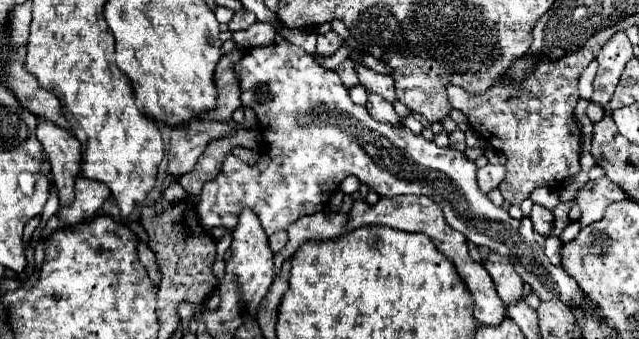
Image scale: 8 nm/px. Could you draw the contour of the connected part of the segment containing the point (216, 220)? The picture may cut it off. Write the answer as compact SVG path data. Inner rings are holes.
M289 41L271 43L265 47L249 49L243 55L243 61L237 63L237 75L241 79L241 101L243 105L251 107L257 113L259 129L263 133L263 139L267 143L267 151L261 151L255 165L243 163L235 155L227 155L223 159L223 167L219 175L213 181L207 181L203 185L203 191L199 195L199 221L203 227L223 227L227 231L233 231L237 227L239 213L243 209L251 209L267 235L273 235L281 229L287 229L291 223L295 223L303 215L313 215L327 209L327 203L331 195L337 191L341 181L349 175L355 175L363 185L373 189L379 197L399 197L399 195L427 195L435 197L441 205L447 223L463 233L467 241L475 245L485 245L491 251L497 251L503 257L509 257L515 271L521 275L525 283L533 287L533 291L539 295L541 301L547 299L559 299L565 305L575 305L585 311L585 315L595 313L595 303L591 299L585 299L583 291L579 291L579 285L575 279L571 279L563 269L549 263L545 257L541 245L537 247L537 239L531 227L531 219L513 219L509 217L505 207L493 205L487 195L477 185L477 165L465 157L463 151L455 147L439 147L435 141L423 139L423 135L411 133L405 125L389 125L373 119L369 111L361 105L355 105L349 97L349 89L343 85L339 75L331 69L323 69L309 53L305 53L301 47L291 45Z

